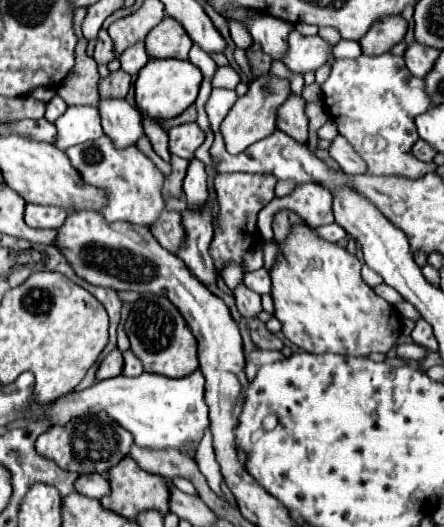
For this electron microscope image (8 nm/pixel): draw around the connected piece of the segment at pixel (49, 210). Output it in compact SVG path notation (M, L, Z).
M27 203L25 207L25 223L29 227L37 227L37 229L61 227L65 217L67 217L67 209L61 207L45 207L35 203Z

